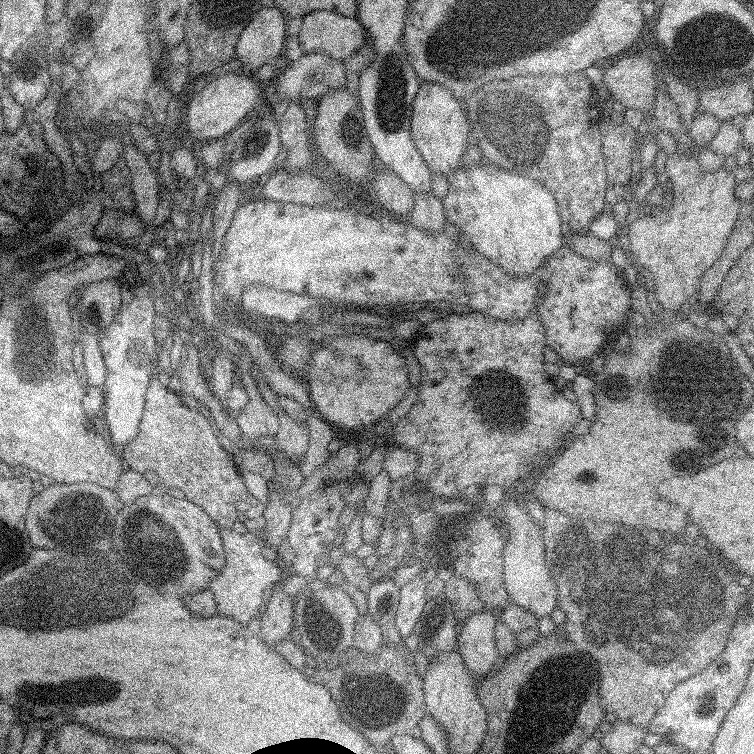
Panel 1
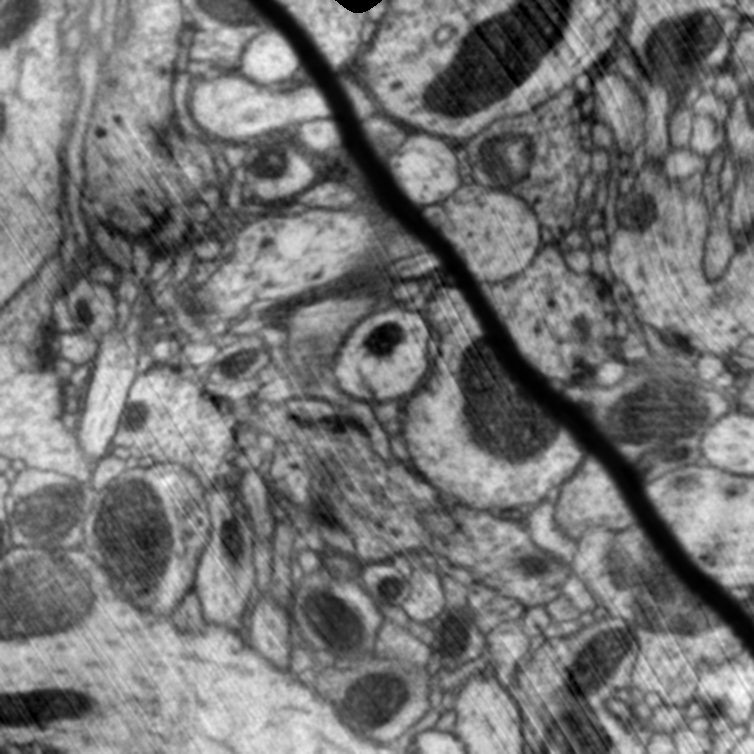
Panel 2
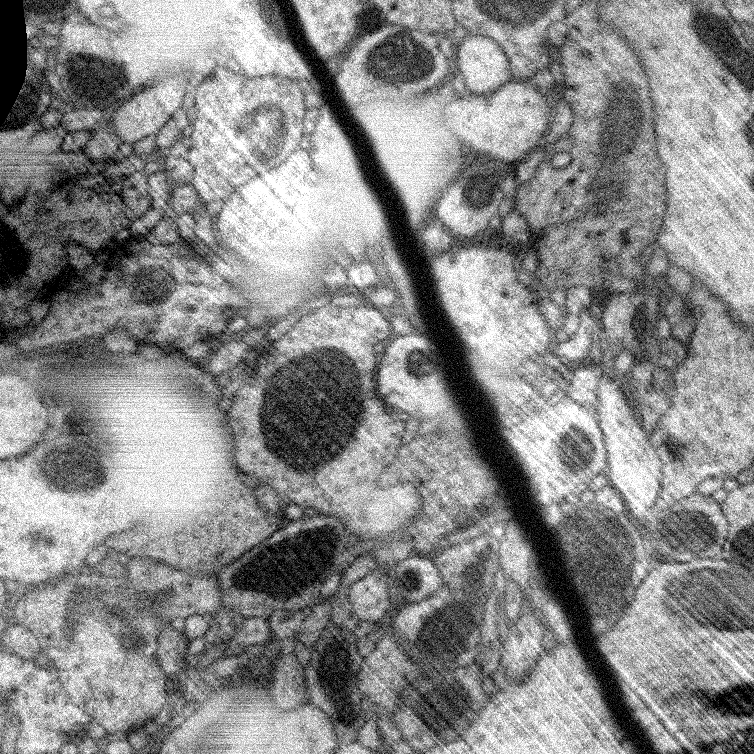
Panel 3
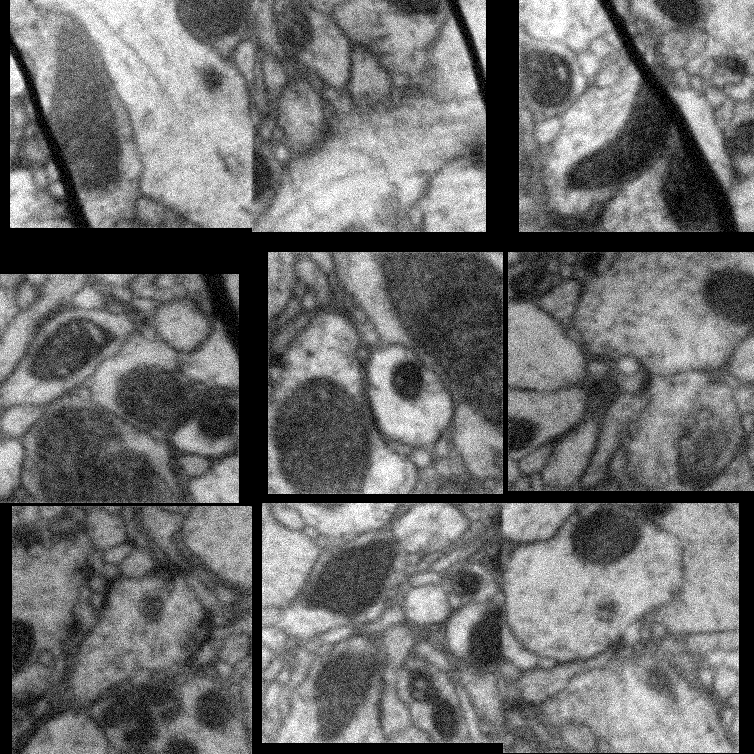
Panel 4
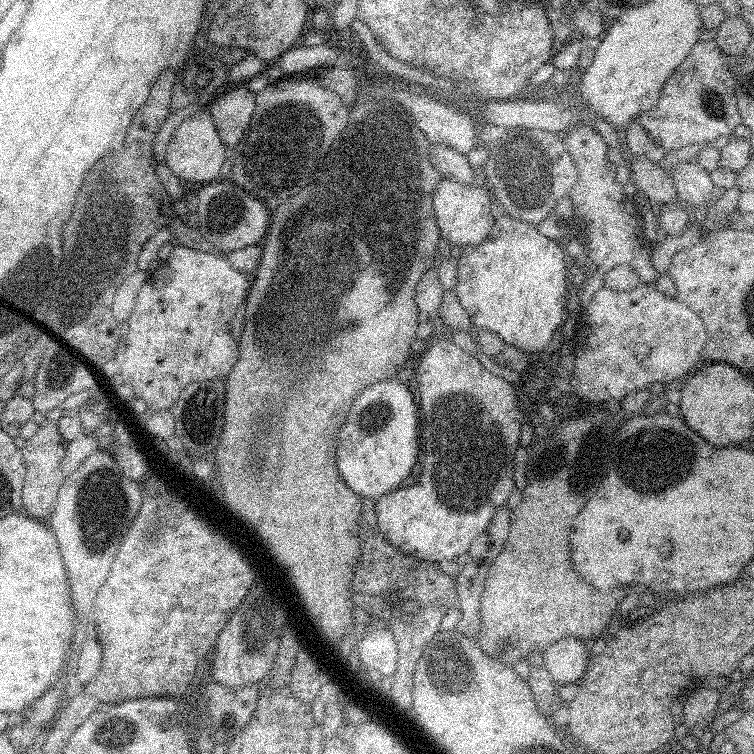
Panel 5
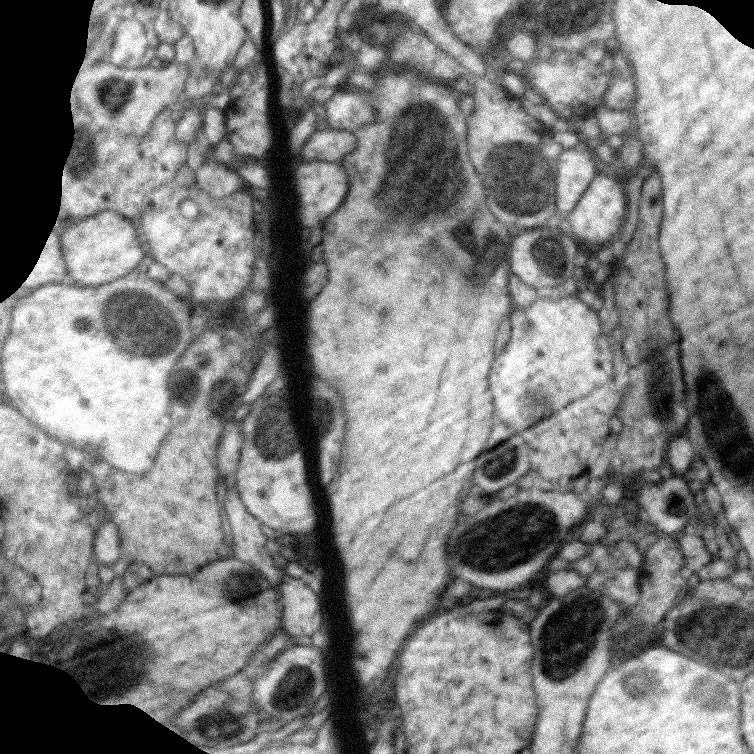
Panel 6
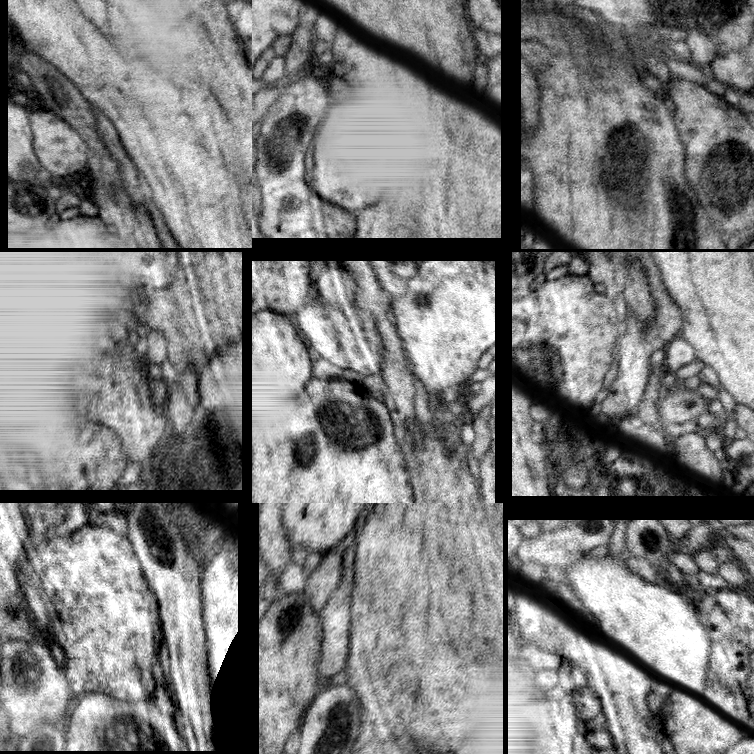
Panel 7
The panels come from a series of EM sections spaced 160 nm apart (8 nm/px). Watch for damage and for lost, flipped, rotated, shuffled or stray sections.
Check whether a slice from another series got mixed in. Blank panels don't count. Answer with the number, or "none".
none

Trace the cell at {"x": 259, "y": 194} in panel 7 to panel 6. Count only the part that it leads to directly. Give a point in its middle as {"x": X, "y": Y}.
{"x": 249, "y": 548}

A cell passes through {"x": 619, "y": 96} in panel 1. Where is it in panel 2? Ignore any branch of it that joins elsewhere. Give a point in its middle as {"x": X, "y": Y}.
{"x": 613, "y": 104}

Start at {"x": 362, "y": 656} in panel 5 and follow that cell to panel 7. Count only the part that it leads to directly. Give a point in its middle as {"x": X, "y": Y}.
{"x": 336, "y": 649}

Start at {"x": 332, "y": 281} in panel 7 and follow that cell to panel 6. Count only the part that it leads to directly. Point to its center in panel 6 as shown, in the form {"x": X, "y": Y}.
{"x": 218, "y": 181}

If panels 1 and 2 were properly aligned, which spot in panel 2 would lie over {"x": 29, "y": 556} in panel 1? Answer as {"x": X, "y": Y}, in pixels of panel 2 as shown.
{"x": 9, "y": 560}

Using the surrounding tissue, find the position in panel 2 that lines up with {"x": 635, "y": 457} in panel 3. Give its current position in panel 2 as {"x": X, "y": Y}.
{"x": 88, "y": 434}

